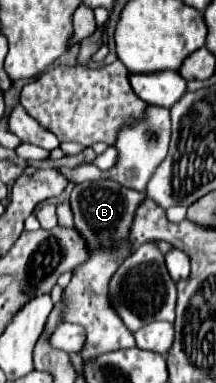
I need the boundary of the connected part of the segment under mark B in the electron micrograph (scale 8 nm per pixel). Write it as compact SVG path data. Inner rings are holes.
M84 181L72 189L70 205L74 213L74 225L88 241L90 259L74 269L74 277L64 289L64 297L68 301L64 321L80 323L86 329L84 349L78 353L82 361L94 361L94 357L102 353L110 353L114 349L130 349L134 347L134 335L124 327L122 319L110 307L108 301L108 281L118 265L132 253L128 243L128 229L134 219L134 211L140 201L146 197L144 193L130 189L114 189L112 181Z

